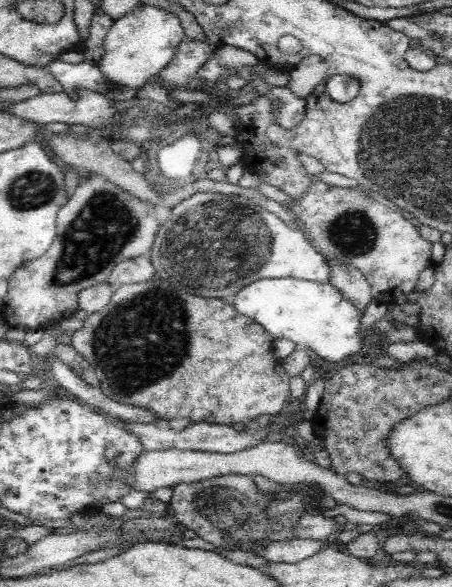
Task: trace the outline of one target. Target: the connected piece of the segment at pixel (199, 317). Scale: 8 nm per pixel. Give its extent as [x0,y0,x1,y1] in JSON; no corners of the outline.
[69,279,290,426]

